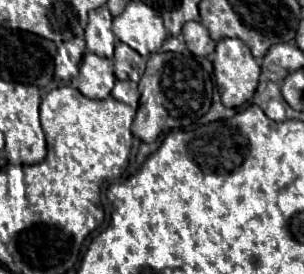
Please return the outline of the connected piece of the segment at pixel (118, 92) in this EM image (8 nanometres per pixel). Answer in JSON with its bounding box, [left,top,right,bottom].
[111,80,140,109]

